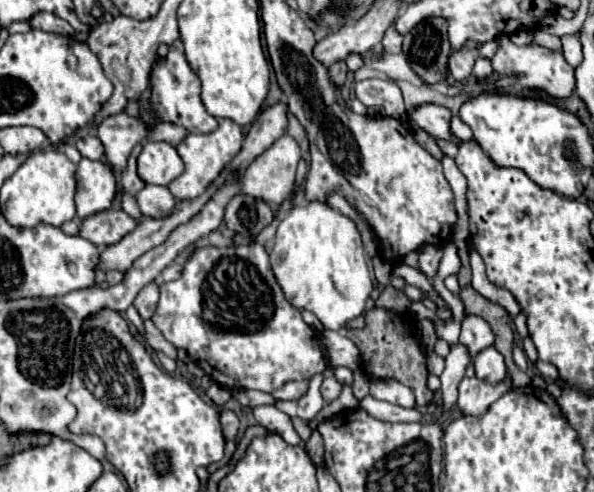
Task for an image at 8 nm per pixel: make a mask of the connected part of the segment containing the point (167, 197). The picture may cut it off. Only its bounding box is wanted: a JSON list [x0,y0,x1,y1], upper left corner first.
[136,184,176,218]

